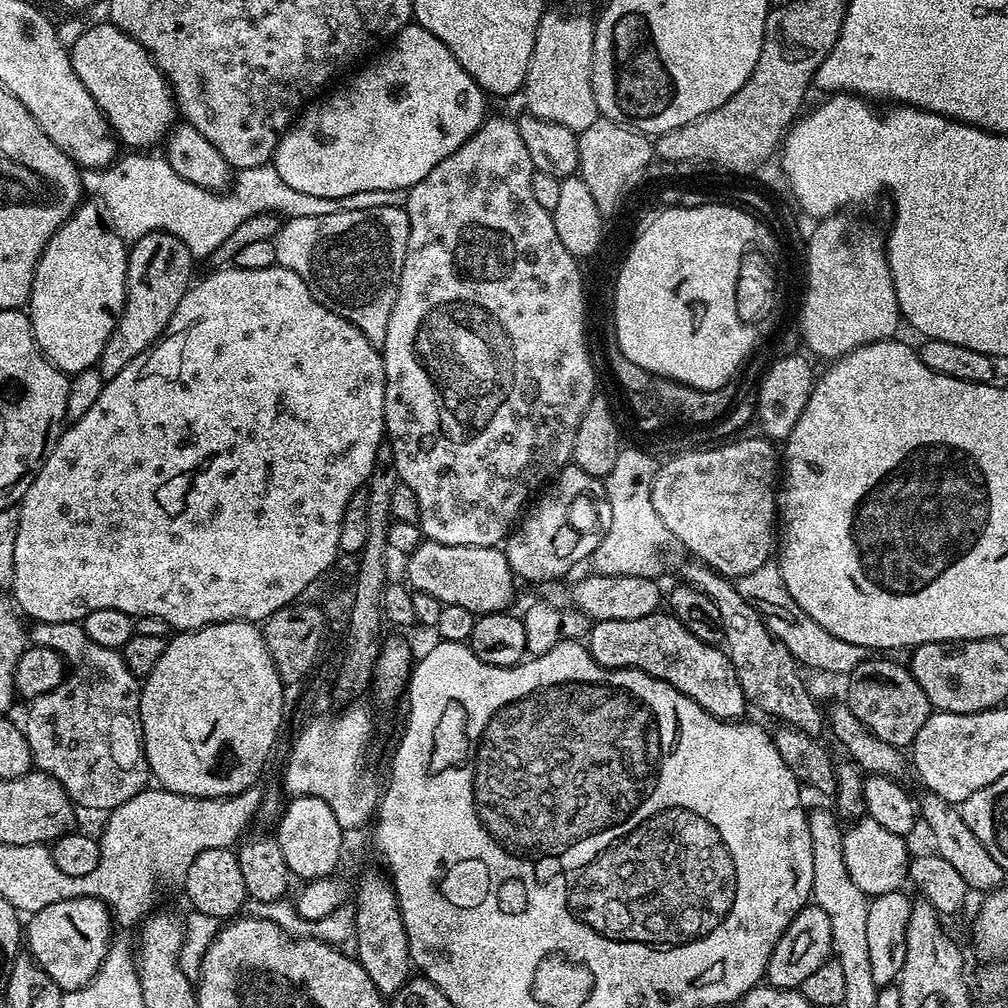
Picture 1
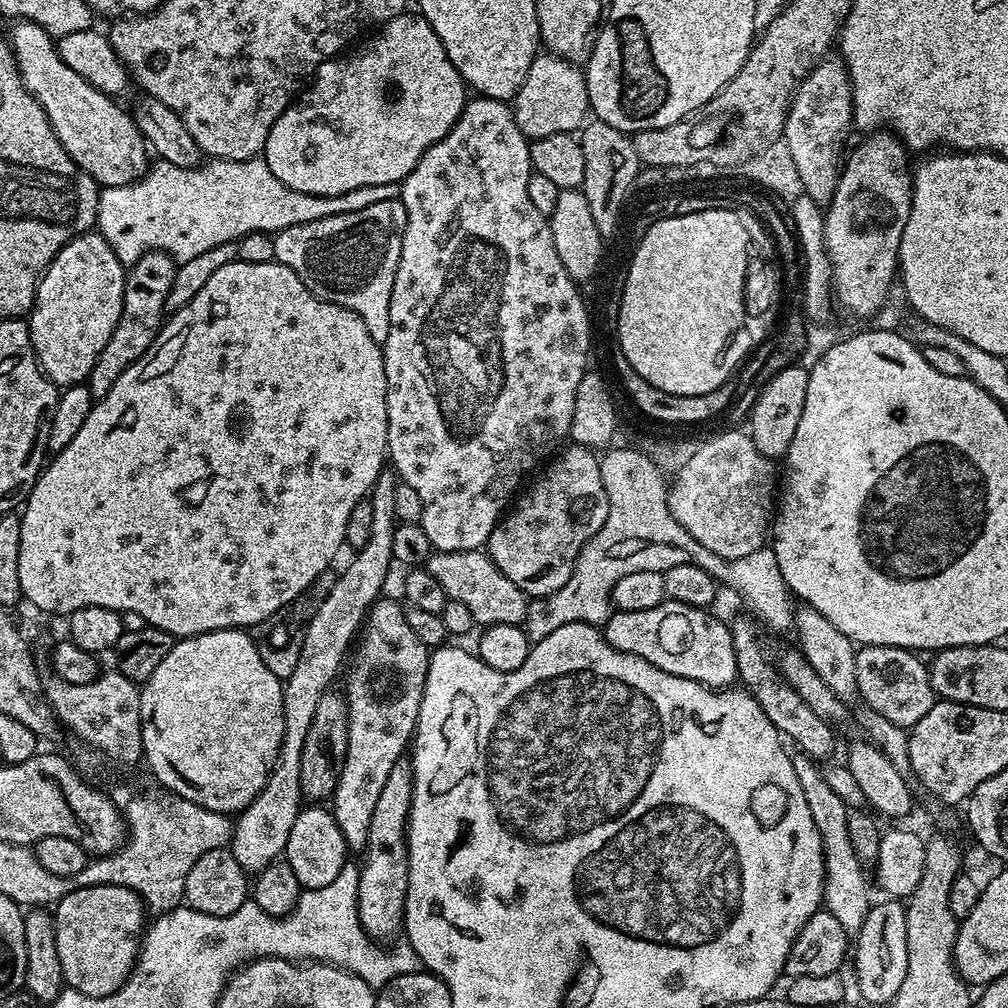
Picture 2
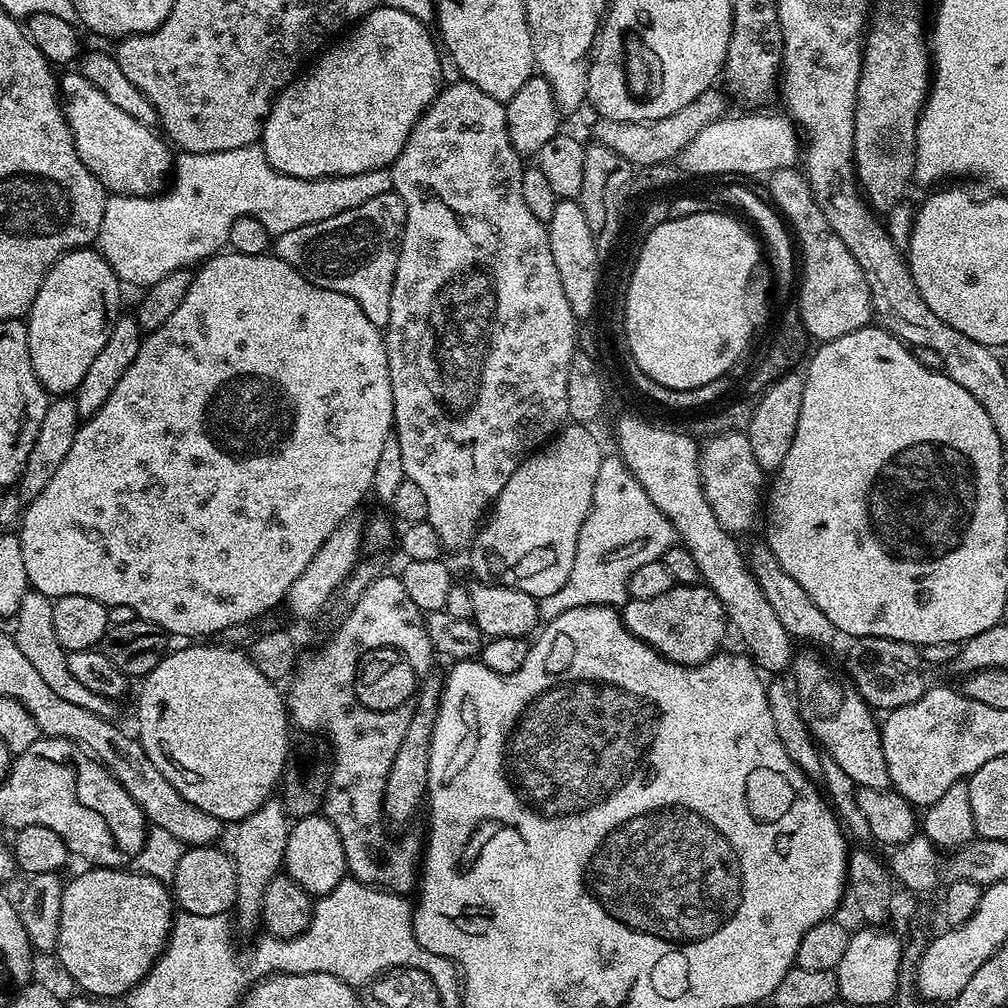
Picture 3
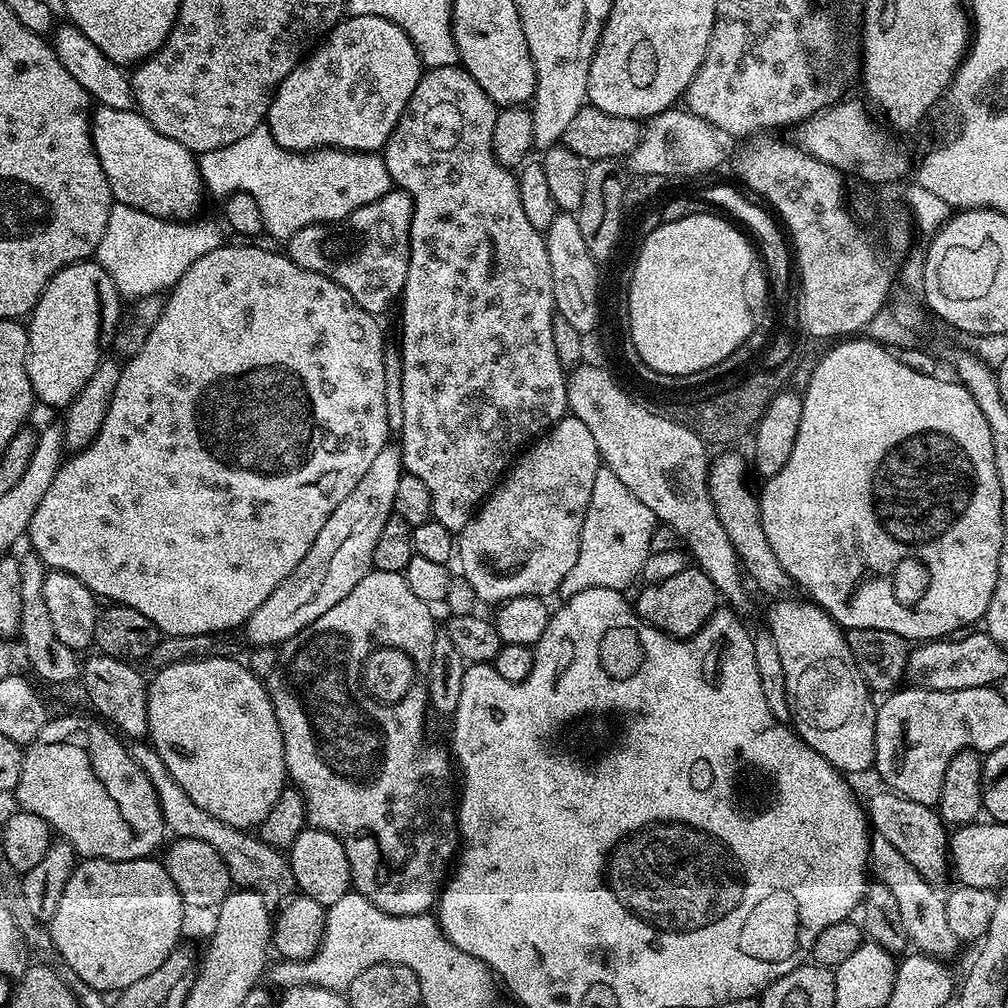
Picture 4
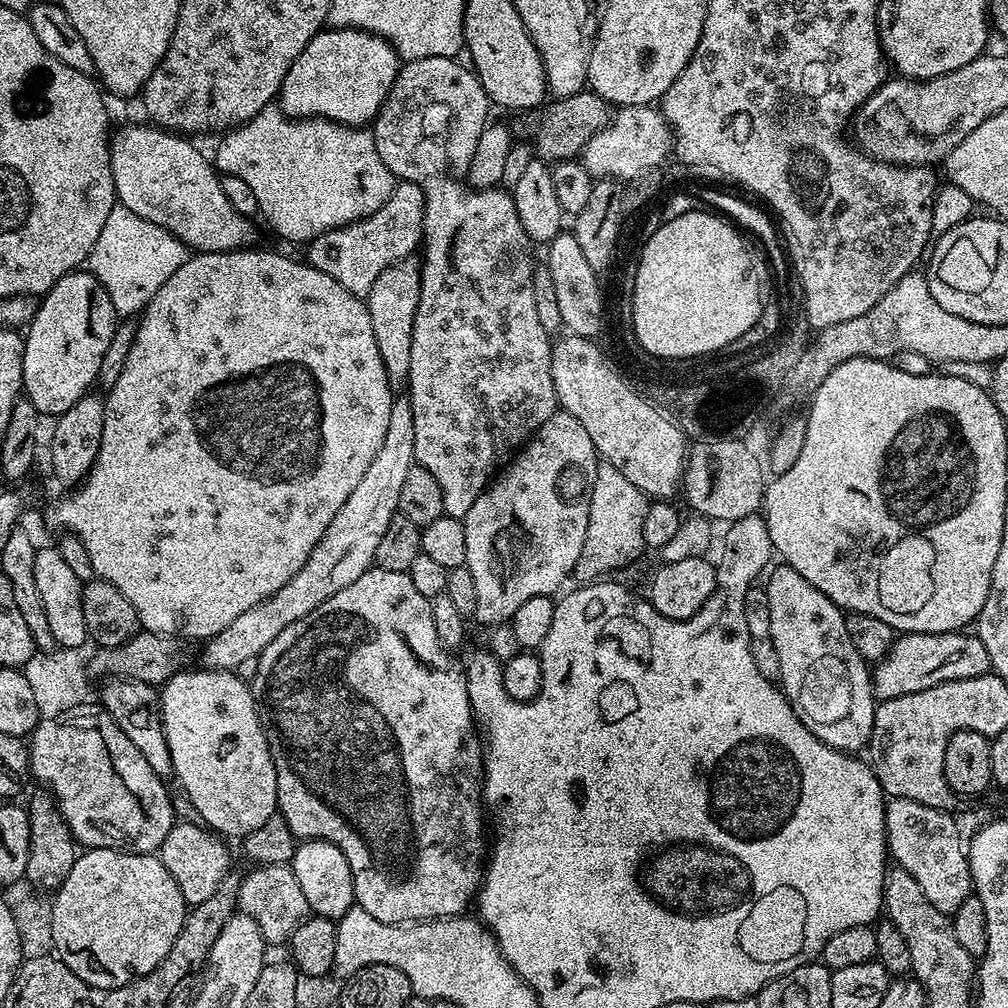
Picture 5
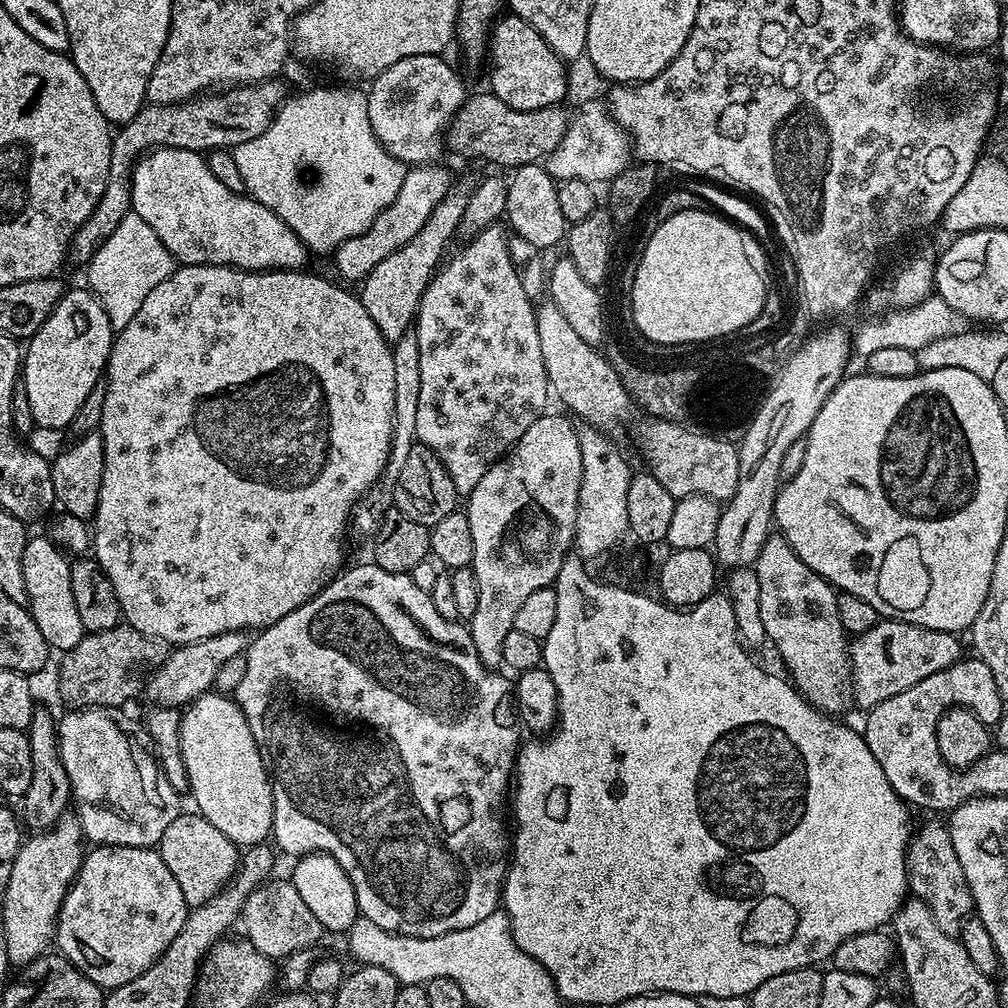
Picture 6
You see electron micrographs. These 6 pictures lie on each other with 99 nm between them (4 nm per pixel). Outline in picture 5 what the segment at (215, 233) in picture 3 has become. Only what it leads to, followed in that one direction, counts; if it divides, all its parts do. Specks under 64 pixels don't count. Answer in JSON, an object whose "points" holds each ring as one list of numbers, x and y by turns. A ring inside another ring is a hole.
{"points":[[276,102,267,104,245,124,225,131,219,140,214,159,217,173,242,178,242,182,250,186,254,198,258,198,259,215,264,216,265,222,282,239,293,240,300,246,307,245,308,241,330,230,374,214,374,210,378,210,378,206,390,198,398,183,386,162,382,162,378,155,378,146,367,127,336,124,332,120,319,118,293,120],[117,203,110,210,106,223,94,242,94,250,86,264,92,275,102,282,117,317,132,318,143,313,144,308,162,290,162,282,188,260,189,249,174,234,154,226,154,222,138,218,126,205]]}

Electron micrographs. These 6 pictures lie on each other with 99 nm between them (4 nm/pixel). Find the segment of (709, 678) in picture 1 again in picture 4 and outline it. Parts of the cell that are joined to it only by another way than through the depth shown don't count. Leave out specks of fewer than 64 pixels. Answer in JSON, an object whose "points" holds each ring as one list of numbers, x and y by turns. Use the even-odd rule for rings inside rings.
{"points":[[695,566,682,570,682,574,674,574,674,578,666,578,666,582,645,583,643,587,636,600,634,596,636,613,645,622,653,624,668,636,677,638,693,636,718,607,718,593,714,582,710,582,710,578,706,578,702,569]]}

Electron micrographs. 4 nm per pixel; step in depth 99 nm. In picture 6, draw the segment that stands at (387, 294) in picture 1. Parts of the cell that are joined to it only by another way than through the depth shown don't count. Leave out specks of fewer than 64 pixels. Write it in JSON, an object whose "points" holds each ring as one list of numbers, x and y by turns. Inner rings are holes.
{"points":[[436,164,409,167,406,178,402,178,398,194,394,194,394,202,390,202,390,206,386,206,386,210,382,210,382,214,374,218,372,225,361,236,350,238,336,247,334,253,336,268,346,279,364,281,384,258,389,257,399,247,405,246,418,230,422,230,426,218,430,218,434,206,442,202,450,187,448,172,440,167]]}

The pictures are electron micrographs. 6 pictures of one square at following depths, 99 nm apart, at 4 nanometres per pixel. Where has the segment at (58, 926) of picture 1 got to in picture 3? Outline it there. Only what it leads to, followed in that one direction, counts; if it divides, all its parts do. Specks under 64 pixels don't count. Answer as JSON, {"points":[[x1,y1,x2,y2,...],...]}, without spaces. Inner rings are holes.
{"points":[[127,867,85,869,64,886,59,963,71,974,75,987,89,997,123,997,163,954,172,932,174,897,165,881]]}

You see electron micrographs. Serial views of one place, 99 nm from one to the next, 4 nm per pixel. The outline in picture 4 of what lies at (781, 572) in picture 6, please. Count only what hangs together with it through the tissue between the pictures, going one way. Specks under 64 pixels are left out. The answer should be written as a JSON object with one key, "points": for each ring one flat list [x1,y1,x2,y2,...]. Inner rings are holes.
{"points":[[780,598,768,612,766,631,774,638,786,674,791,727,801,740,839,772,864,772,876,763,876,709,868,684,850,654,845,629,807,598]]}

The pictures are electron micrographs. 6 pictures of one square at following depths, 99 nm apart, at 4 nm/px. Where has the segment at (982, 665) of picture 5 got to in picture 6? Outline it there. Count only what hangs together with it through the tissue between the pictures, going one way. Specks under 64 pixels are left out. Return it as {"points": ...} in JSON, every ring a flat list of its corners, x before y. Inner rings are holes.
{"points":[[882,618,870,630,855,637,850,644,850,663,852,666,852,699,855,707,871,710,878,702,910,690,922,678,946,670,946,666,961,659,962,645,959,635,920,628,916,624,907,624,905,620]]}

